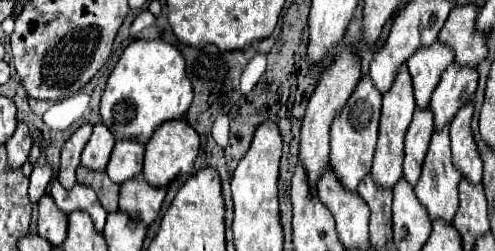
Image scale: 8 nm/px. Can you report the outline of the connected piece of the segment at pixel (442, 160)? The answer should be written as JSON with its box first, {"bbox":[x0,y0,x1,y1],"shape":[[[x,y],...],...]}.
{"bbox":[414,123,462,223],"shape":[[[446,123],[446,127],[442,129],[434,129],[432,131],[432,139],[430,139],[430,147],[422,165],[422,175],[414,187],[418,199],[422,201],[422,205],[428,209],[430,219],[442,217],[444,221],[452,223],[454,221],[454,211],[458,209],[458,181],[462,179],[460,171],[454,167],[452,163],[452,151],[450,151],[450,123]]]}

